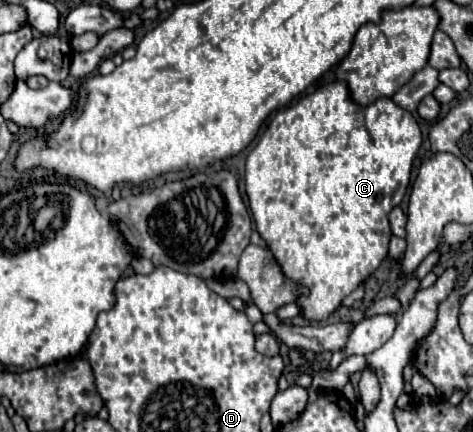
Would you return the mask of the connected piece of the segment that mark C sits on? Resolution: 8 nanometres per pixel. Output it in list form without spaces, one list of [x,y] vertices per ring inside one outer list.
[[[330,83],[324,85],[320,89],[316,89],[310,95],[304,95],[302,99],[298,99],[294,105],[276,111],[276,115],[270,119],[264,135],[260,137],[258,145],[252,149],[252,153],[248,155],[246,161],[246,175],[244,175],[244,183],[246,183],[246,195],[248,195],[248,203],[250,203],[250,211],[256,223],[256,229],[260,233],[260,237],[266,241],[266,247],[272,251],[274,259],[278,261],[284,277],[288,277],[290,281],[294,281],[298,287],[306,287],[308,295],[298,295],[296,297],[296,305],[300,307],[300,315],[308,321],[326,321],[332,313],[336,313],[342,305],[342,299],[346,295],[350,295],[358,285],[362,285],[376,269],[378,265],[384,261],[384,257],[388,255],[388,241],[392,237],[390,231],[390,223],[388,223],[388,213],[400,205],[408,183],[410,183],[410,169],[412,169],[412,161],[414,155],[418,153],[422,143],[422,133],[420,127],[416,123],[416,119],[408,113],[402,111],[400,107],[394,107],[394,101],[388,97],[382,97],[366,107],[360,107],[352,101],[346,83]]]

